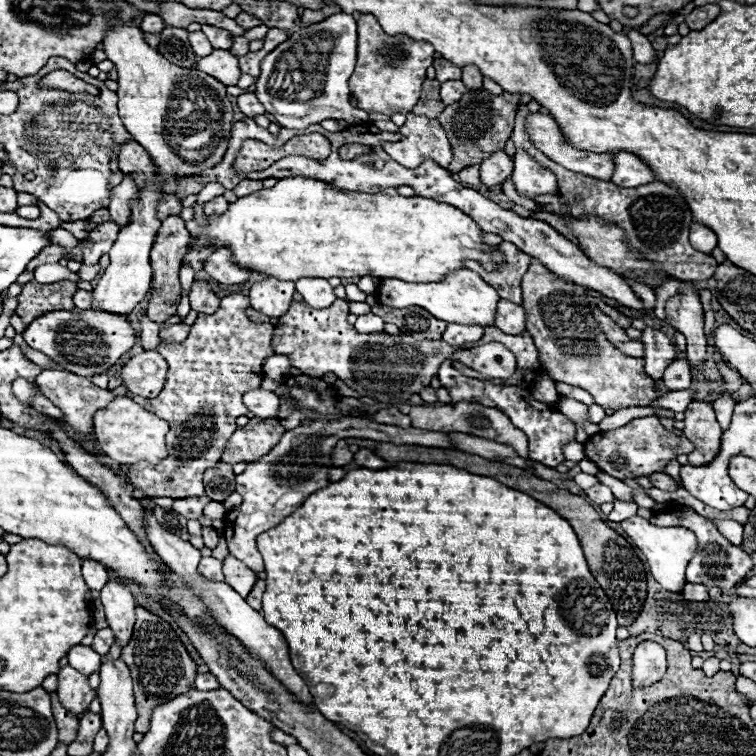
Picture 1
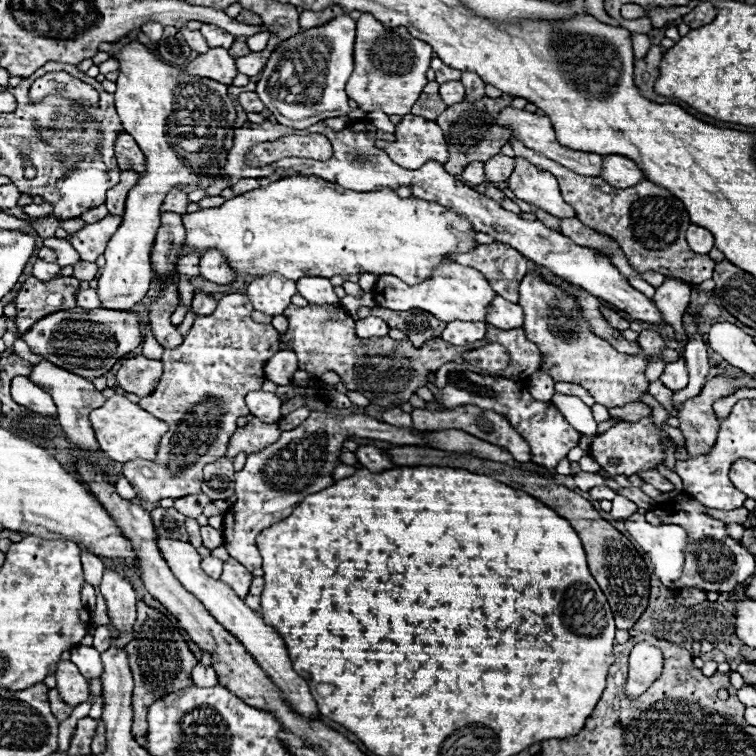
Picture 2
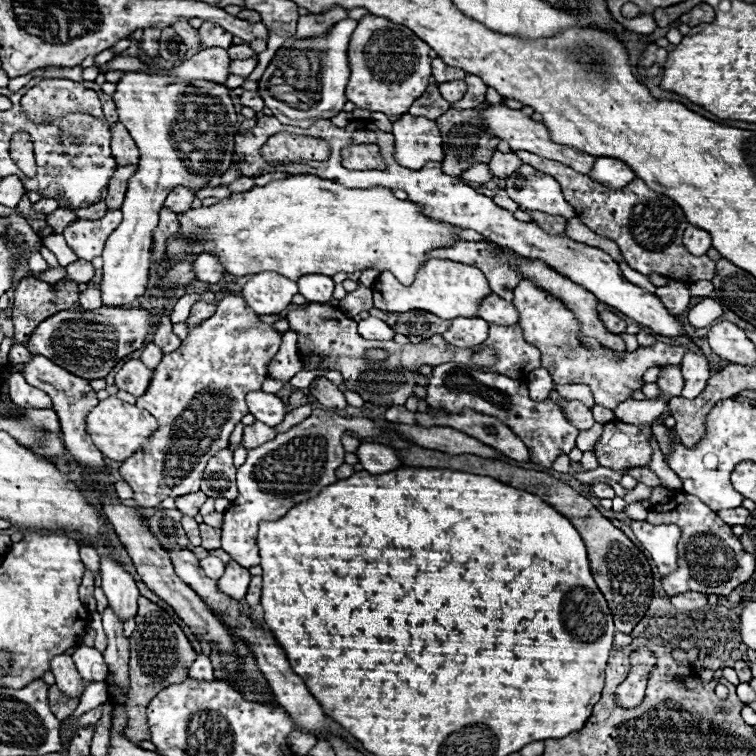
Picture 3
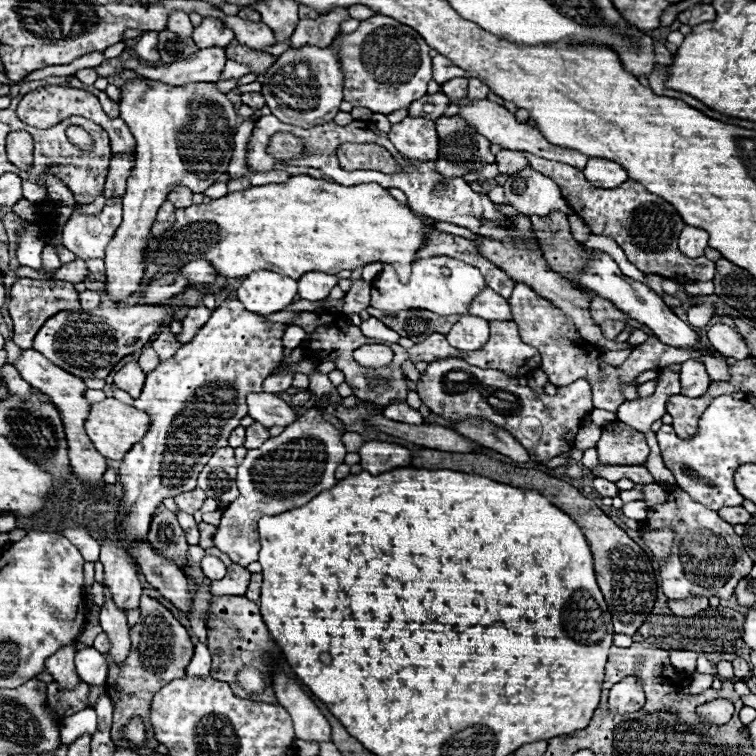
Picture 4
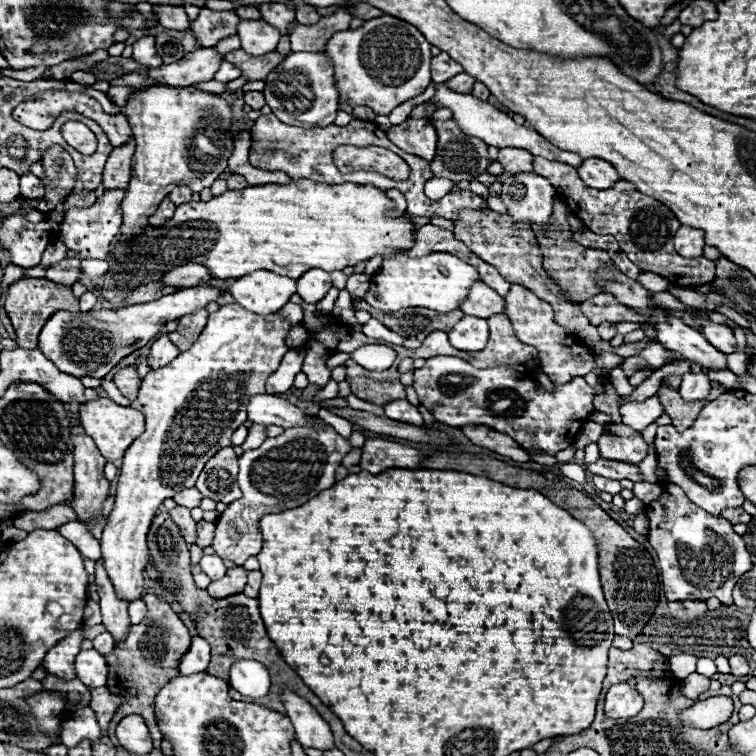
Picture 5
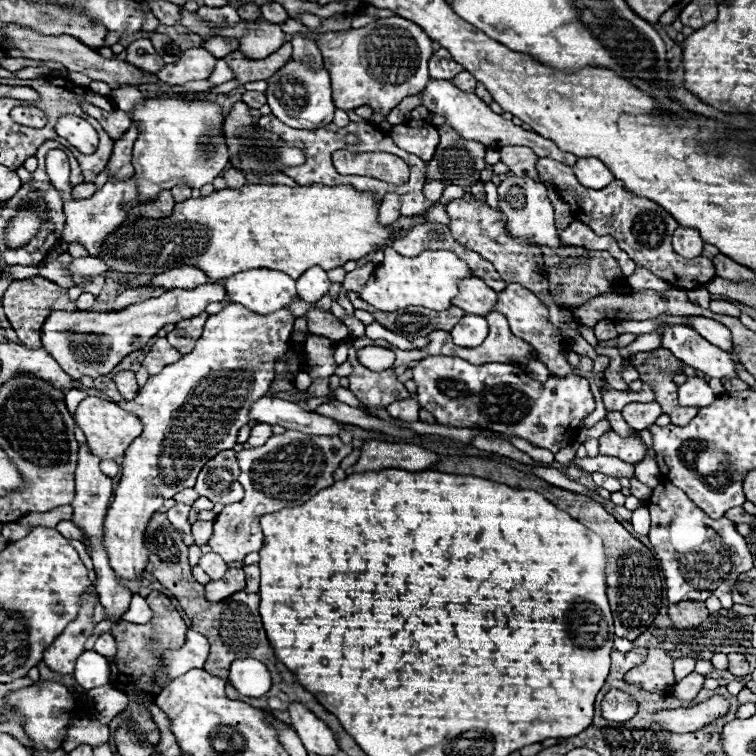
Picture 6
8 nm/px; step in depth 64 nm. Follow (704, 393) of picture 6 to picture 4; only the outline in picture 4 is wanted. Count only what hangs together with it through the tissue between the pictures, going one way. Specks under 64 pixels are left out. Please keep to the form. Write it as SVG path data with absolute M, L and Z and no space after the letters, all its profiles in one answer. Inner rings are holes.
M690 358L690 360L682 362L680 378L682 378L682 394L688 398L702 396L710 386L708 372L706 372L702 360L698 360L698 358Z

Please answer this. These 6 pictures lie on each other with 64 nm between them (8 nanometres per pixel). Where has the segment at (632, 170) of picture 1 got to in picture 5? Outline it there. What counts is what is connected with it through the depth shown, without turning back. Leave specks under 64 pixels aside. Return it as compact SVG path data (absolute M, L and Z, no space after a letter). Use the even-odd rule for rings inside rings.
M586 158L582 166L578 168L578 174L588 186L598 188L598 190L610 188L612 184L622 180L622 176L616 174L616 168L600 158Z

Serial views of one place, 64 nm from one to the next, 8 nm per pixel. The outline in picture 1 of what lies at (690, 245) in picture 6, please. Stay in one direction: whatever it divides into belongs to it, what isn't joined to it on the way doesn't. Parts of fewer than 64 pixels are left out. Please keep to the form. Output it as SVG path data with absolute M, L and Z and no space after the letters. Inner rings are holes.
M694 222L694 224L690 226L690 242L692 242L692 246L694 246L696 250L706 252L706 254L710 254L710 252L718 246L716 232L712 232L708 226L698 224L698 222Z

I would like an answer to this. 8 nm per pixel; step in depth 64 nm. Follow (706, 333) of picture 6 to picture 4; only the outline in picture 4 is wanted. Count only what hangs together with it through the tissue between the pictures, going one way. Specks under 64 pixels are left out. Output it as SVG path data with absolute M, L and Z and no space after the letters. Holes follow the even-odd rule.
M714 324L708 330L708 340L712 348L724 356L724 358L734 358L734 360L746 360L750 358L750 348L746 340L728 324Z

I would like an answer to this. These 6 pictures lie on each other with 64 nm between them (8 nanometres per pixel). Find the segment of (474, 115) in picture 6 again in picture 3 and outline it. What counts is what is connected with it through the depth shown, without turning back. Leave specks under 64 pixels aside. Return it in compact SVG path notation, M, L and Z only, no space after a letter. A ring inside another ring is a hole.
M490 106L490 108L486 108L486 110L482 112L482 122L484 122L484 126L486 126L490 132L494 132L494 136L498 136L500 140L506 140L512 150L528 150L528 152L538 154L538 156L542 156L542 158L550 158L550 160L562 162L562 164L574 168L574 170L580 172L580 174L590 174L590 172L592 172L592 164L596 162L596 156L590 156L590 154L586 154L586 152L580 152L580 150L574 150L574 148L560 146L560 144L552 142L546 124L534 120L532 116L522 114L520 110L512 110L512 108L508 108L508 106Z

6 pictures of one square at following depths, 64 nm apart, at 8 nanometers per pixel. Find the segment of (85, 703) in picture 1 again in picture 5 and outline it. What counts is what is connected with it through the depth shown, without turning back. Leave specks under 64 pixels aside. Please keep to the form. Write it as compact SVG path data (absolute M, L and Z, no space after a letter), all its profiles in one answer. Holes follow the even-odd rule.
M82 626L78 630L74 630L70 636L66 636L64 640L60 640L44 658L44 668L48 674L54 674L58 678L64 680L72 680L76 678L74 672L74 658L80 652L80 644L82 644Z

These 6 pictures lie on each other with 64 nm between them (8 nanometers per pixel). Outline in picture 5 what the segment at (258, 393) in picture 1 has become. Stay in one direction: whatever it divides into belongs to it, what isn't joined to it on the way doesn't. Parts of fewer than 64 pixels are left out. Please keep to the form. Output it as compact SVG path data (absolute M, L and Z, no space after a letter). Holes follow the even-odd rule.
M256 394L248 402L248 420L254 424L264 424L264 426L282 426L282 428L292 428L292 426L304 426L308 424L308 416L294 404L290 404L284 398L278 398L274 394Z

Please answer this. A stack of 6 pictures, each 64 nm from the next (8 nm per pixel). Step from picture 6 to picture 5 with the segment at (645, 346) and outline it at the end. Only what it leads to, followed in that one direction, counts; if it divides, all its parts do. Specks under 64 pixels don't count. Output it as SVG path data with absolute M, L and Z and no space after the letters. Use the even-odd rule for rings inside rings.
M464 210L464 212L460 212L460 216L456 220L454 236L458 240L462 240L468 248L472 248L472 252L476 256L480 256L484 262L498 268L498 272L510 284L522 284L522 286L530 288L538 298L550 302L554 312L556 312L554 320L560 326L572 330L578 338L588 340L588 344L594 350L598 350L598 352L614 352L614 354L620 354L620 356L628 358L628 356L632 356L634 352L642 350L648 344L648 340L642 340L638 344L610 346L610 342L600 340L600 334L596 332L596 326L592 326L588 322L588 318L582 314L582 310L578 308L580 304L572 304L572 300L568 300L568 296L564 296L564 292L560 292L560 286L548 276L548 272L544 272L542 254L540 254L540 248L538 248L538 242L536 242L536 236L534 236L530 224L514 224L508 214L498 214L498 212L492 212L492 210Z

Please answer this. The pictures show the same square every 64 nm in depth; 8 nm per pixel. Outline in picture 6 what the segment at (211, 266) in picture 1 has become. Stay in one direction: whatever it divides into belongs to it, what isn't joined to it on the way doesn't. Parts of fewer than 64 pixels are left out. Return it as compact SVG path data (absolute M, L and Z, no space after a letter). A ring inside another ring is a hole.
M184 266L184 268L168 270L168 272L164 272L164 274L154 276L154 280L152 280L150 284L152 284L152 286L162 286L162 288L166 288L166 290L172 290L172 288L190 290L190 288L196 288L196 286L206 284L206 282L208 282L208 276L206 276L200 268Z

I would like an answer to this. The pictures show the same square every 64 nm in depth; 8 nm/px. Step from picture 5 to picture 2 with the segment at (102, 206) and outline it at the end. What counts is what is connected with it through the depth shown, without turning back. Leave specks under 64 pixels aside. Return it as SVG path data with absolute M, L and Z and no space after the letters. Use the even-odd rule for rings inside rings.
M106 216L100 222L86 224L78 234L70 234L70 244L76 248L84 262L96 262L98 256L104 254L112 232L122 224L120 216Z

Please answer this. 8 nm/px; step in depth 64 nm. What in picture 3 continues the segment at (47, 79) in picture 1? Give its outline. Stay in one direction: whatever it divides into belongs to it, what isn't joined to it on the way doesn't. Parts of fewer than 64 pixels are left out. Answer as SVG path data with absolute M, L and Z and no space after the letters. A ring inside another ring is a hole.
M50 78L32 86L22 96L22 108L32 120L60 118L66 112L86 112L102 118L98 94L66 78Z

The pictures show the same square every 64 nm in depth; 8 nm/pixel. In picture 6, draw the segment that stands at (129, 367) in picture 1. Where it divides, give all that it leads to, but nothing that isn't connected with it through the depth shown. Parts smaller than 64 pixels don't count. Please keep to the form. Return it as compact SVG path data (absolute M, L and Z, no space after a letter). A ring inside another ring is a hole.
M124 370L124 372L118 372L114 376L114 382L120 390L120 394L126 398L126 400L132 400L136 394L138 394L138 384L136 384L136 374L132 370Z

